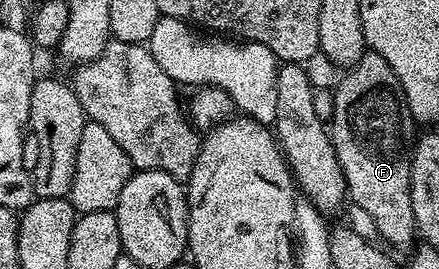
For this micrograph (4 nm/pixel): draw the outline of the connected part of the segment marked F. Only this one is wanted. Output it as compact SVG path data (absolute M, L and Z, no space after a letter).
M366 51L346 73L349 74L338 80L332 94L331 136L345 176L348 200L353 200L373 220L386 246L412 246L418 236L415 211L411 211L415 122L405 102L405 92L395 71L391 71L391 63L372 51Z

